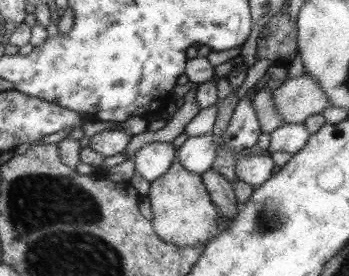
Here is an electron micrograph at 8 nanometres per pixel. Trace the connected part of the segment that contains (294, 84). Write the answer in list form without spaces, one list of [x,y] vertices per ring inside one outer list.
[[[307,72],[287,78],[279,87],[271,89],[271,100],[285,124],[303,124],[307,116],[321,114],[330,104],[319,82]]]

